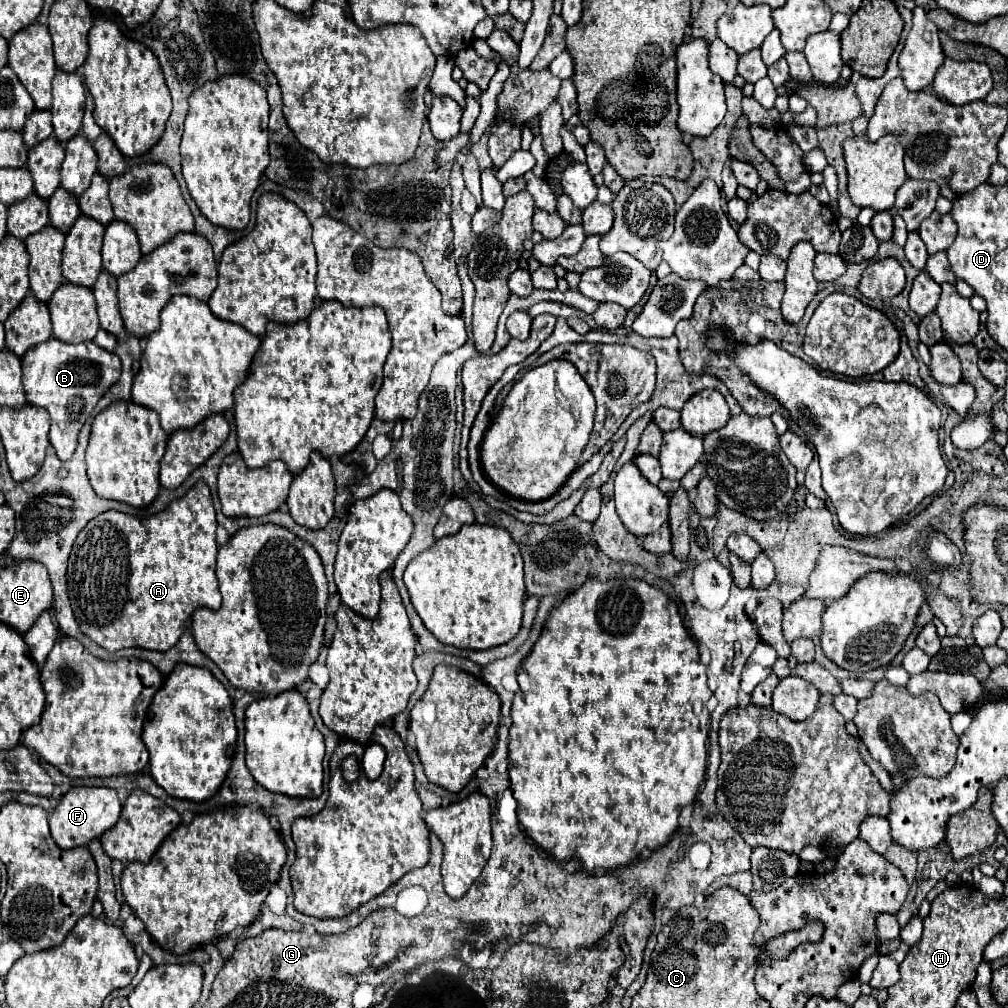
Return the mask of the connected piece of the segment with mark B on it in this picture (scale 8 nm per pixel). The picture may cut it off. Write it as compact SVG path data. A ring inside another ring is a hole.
M57 338L43 342L23 356L23 388L31 406L45 408L51 416L49 440L61 460L69 460L77 448L77 436L99 398L119 380L121 360L93 342L65 344Z

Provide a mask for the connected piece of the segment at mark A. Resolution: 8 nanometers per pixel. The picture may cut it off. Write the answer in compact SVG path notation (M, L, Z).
M197 482L183 498L171 502L163 512L143 520L115 510L93 518L79 532L67 570L67 590L79 630L109 652L133 646L157 652L171 650L197 608L217 610L221 606L219 582L215 576L215 558L219 550L215 530L215 510L205 482Z

